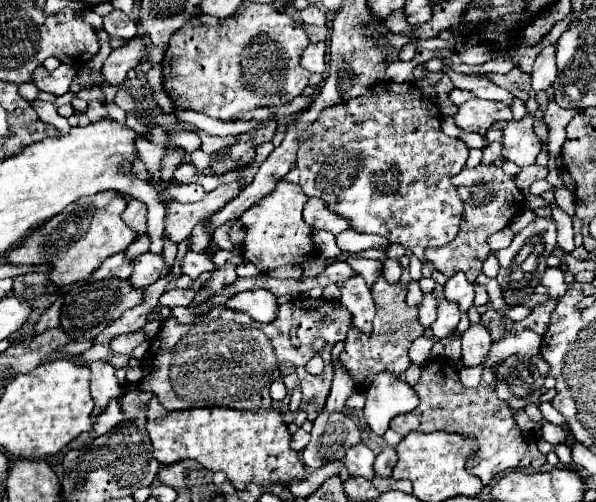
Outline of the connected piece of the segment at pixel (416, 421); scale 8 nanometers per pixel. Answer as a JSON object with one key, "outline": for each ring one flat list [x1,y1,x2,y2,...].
{"outline":[[433,358,427,366,423,366,423,374,419,384,415,384,415,392,419,396,419,406,409,412,395,416,391,420,391,430,407,436,411,430,419,432,453,432,461,436,475,436,477,450,467,460,466,468,474,476,479,476,483,486,487,486,497,474,513,468,529,468,539,470,547,460,537,450,537,440,533,432,521,432,513,420,511,408,497,398,495,394,495,372,493,368,485,368,481,376,481,384,477,388,465,388,459,382,457,366,447,358]]}

